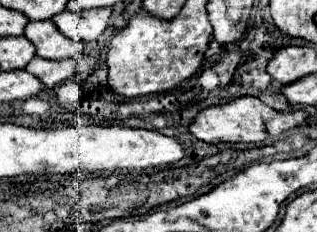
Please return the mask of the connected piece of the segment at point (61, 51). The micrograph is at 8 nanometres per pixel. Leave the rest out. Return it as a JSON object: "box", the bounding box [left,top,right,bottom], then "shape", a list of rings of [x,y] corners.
{"box":[25,19,81,59],"shape":[[[51,19],[29,21],[25,37],[37,47],[37,55],[43,59],[75,59],[81,55],[81,43],[67,39],[67,35],[63,35]]]}

